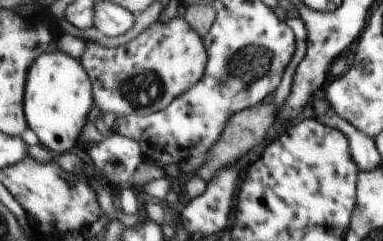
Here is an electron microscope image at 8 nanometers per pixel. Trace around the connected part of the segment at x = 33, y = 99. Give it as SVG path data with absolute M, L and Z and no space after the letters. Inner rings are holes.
M63 51L45 52L30 67L25 94L25 113L29 128L38 136L48 152L55 155L67 153L77 147L83 127L87 125L87 113L96 105L92 79L81 60Z

